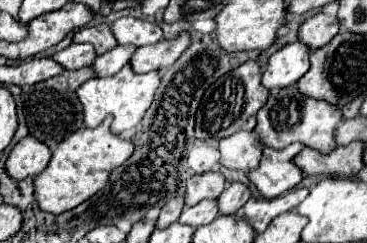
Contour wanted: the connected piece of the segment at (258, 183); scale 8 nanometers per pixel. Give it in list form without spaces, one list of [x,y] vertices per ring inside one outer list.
[[[291,144],[289,148],[275,150],[265,148],[259,168],[249,172],[249,180],[265,198],[275,198],[295,188],[303,180],[301,168],[293,164],[293,156],[303,150],[303,144]]]

